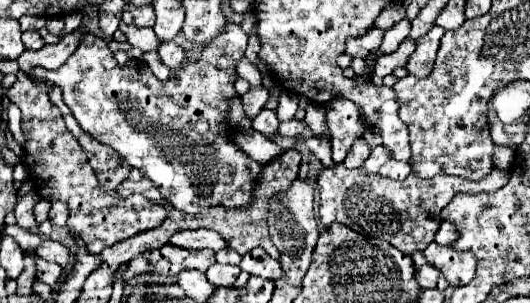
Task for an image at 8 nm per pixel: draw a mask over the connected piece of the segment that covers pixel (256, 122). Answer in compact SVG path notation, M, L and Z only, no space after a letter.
M261 110L255 118L253 118L253 128L265 136L275 136L277 134L277 126L279 126L279 120L275 116L273 110Z

